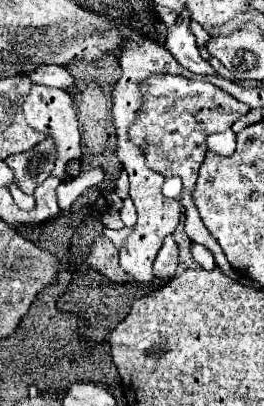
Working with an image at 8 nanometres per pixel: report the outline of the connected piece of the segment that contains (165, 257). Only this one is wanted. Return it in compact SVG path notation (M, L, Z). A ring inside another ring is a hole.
M169 235L157 253L153 273L161 279L171 279L175 275L175 269L177 269L177 243L173 241L173 235Z

